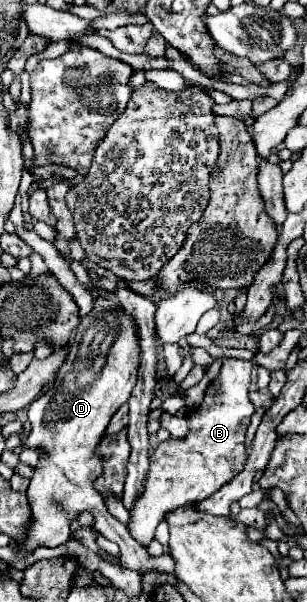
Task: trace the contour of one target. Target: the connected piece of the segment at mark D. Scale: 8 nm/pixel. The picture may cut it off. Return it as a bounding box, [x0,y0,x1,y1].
[16,297,176,577]

